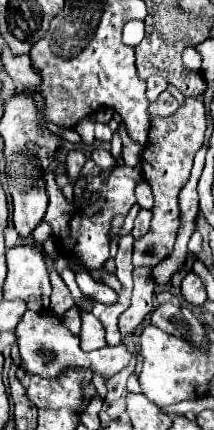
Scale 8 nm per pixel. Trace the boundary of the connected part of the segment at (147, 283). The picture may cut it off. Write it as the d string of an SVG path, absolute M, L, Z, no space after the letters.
M147 269L133 270L133 297L131 297L131 305L127 311L123 311L119 315L119 329L121 329L121 337L131 335L131 331L135 331L135 327L139 327L145 319L147 313L153 311L153 296L155 293L155 283L153 276L148 275Z

